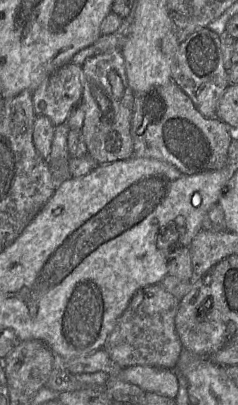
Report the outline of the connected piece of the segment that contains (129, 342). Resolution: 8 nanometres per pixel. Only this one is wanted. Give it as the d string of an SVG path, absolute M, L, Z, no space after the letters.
M160 283L139 289L103 346L112 361L120 368L145 365L174 370L182 351L175 329L179 301Z

